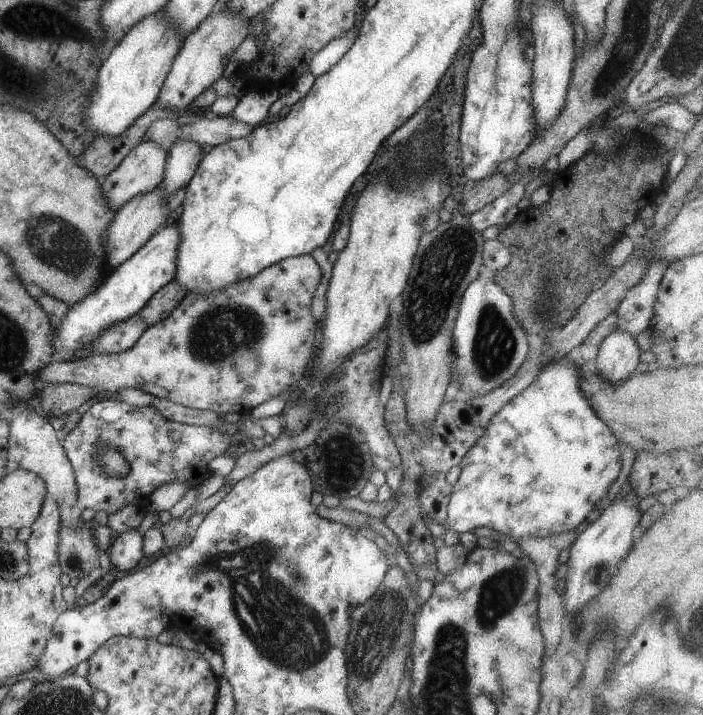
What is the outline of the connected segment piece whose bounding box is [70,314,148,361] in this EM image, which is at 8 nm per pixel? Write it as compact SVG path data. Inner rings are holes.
M132 314L130 318L110 326L104 334L100 334L92 342L92 346L82 356L70 358L70 361L88 358L92 354L118 354L124 352L136 344L138 337L146 328L148 328L148 324L138 314Z

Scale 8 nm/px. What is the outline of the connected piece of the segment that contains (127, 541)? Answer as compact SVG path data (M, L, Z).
M126 530L119 534L109 548L111 564L122 572L130 572L144 556L143 535L140 530Z

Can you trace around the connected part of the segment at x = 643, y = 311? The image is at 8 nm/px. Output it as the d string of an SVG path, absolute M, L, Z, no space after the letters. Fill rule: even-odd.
M652 259L640 284L633 286L615 310L618 314L617 330L630 332L636 337L647 330L654 316L654 306L658 300L658 287L668 268L669 262Z

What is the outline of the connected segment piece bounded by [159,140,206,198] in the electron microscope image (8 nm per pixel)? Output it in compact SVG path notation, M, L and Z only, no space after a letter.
M176 140L168 149L164 180L159 184L166 198L190 182L206 153L198 142L188 140Z

